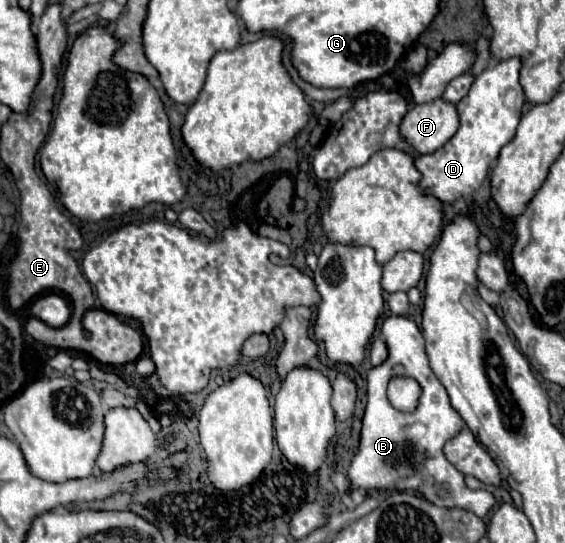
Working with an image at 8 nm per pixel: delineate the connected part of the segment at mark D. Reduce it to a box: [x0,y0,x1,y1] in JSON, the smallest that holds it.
[415,57,525,205]

